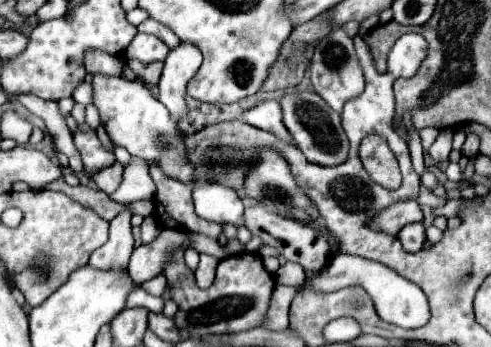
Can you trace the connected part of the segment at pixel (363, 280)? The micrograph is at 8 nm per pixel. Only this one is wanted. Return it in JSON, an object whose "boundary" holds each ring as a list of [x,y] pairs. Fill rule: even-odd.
{"boundary":[[[338,252],[334,256],[334,260],[320,274],[316,274],[316,278],[306,280],[298,290],[316,288],[318,292],[336,292],[336,290],[350,288],[350,286],[360,286],[372,296],[374,306],[380,312],[380,318],[384,322],[396,324],[396,326],[404,329],[416,329],[424,326],[428,322],[428,318],[430,318],[428,300],[426,300],[424,292],[416,284],[408,282],[406,278],[396,274],[392,268],[388,268],[388,266],[384,266],[380,262],[360,258],[360,256],[354,256],[354,254],[346,254],[346,252]]]}

